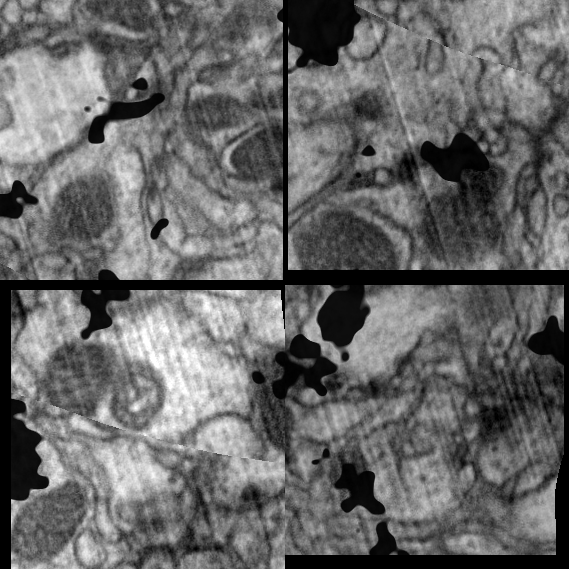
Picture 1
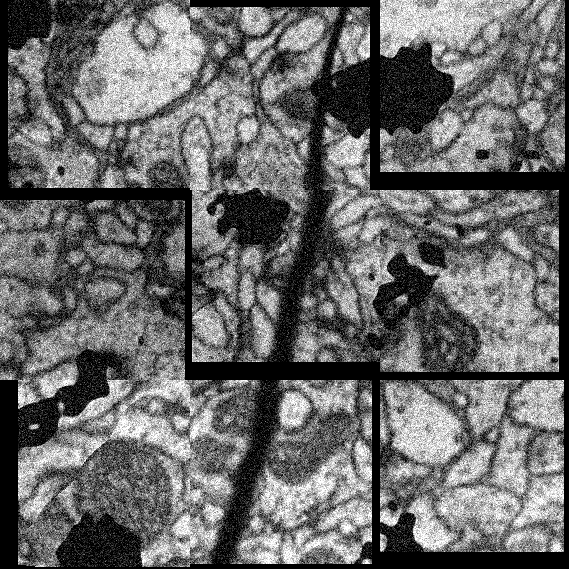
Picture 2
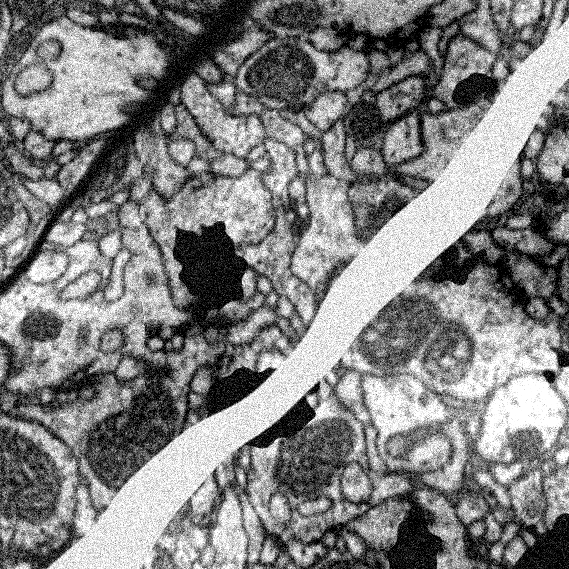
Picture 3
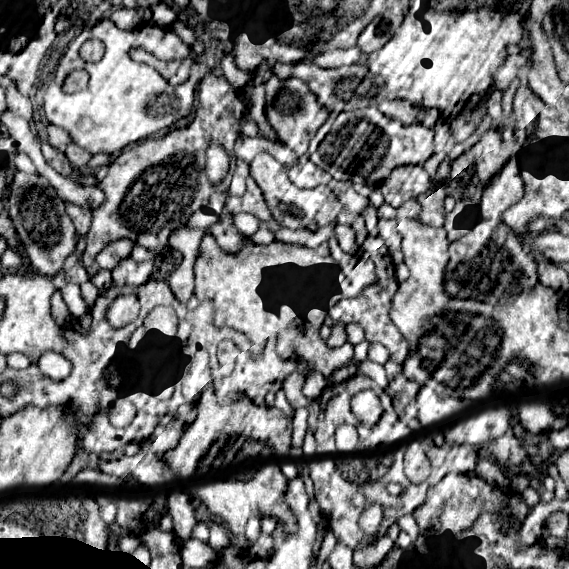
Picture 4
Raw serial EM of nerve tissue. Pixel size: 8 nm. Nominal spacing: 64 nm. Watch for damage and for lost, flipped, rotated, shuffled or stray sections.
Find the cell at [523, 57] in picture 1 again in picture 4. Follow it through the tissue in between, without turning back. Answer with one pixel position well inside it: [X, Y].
[339, 338]

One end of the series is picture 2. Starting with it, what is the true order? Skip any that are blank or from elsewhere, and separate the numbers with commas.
2, 1, 3, 4

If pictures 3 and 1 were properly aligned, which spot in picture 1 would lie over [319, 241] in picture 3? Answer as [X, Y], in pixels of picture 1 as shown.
[41, 326]

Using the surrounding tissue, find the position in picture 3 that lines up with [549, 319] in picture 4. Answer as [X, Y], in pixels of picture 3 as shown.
[487, 298]

